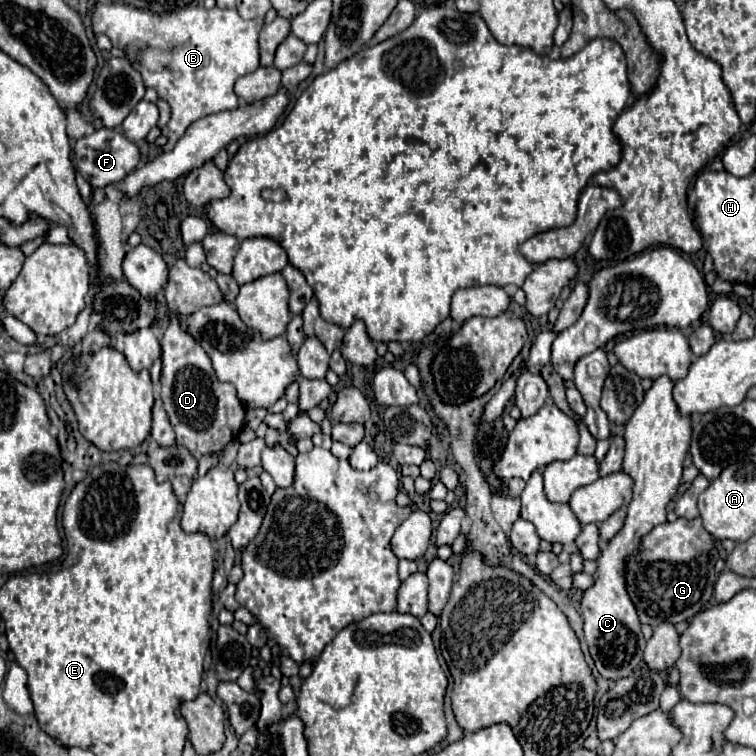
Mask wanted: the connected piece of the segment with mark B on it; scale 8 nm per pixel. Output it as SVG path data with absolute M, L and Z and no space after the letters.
M97 2L91 14L93 32L105 34L113 46L121 48L133 68L141 72L145 86L153 86L159 98L169 102L171 120L163 130L167 136L165 152L177 144L195 120L239 106L233 84L239 76L259 68L257 36L263 24L263 18L245 20L235 8L221 10L217 6L211 10L193 6L171 14L153 14L129 4Z

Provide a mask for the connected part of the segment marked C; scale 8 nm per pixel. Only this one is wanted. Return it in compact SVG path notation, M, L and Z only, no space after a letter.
M661 376L653 380L653 386L645 392L643 402L637 406L629 422L625 424L625 462L623 462L623 472L627 472L633 480L633 500L627 506L627 518L625 526L621 532L607 544L607 548L601 552L601 558L597 560L597 574L595 574L595 586L583 592L581 600L581 616L585 620L585 640L591 652L591 658L599 670L599 674L607 680L619 680L625 678L633 672L633 668L639 666L643 660L643 650L645 650L645 638L641 634L641 622L635 612L635 606L631 604L627 590L625 590L625 558L627 554L633 554L639 550L639 542L645 534L651 532L653 526L663 524L667 518L667 504L671 498L677 494L679 480L683 474L683 460L689 450L689 440L691 440L691 416L683 416L673 400L673 380L669 376Z

